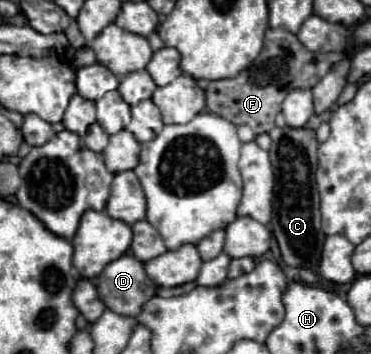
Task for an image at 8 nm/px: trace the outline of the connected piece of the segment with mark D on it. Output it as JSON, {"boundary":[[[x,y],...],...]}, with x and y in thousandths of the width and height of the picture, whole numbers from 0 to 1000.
{"boundary":[[[358,720],[299,737],[261,782],[272,850],[310,884],[369,895],[380,867],[418,833],[423,805],[396,782],[391,754]]]}

